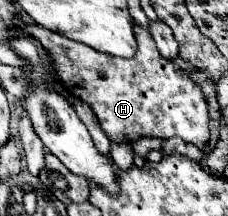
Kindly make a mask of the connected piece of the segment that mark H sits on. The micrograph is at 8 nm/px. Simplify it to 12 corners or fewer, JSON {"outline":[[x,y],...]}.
{"outline":[[136,25],[132,59],[20,29],[110,141],[208,143],[200,87]]}

